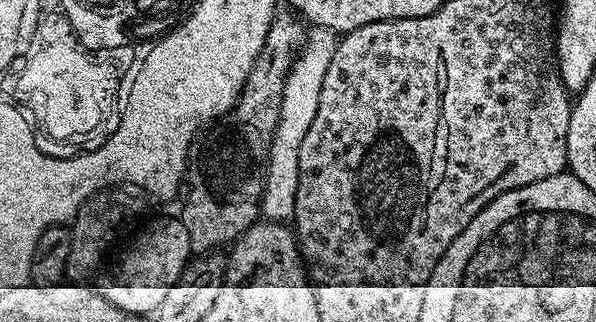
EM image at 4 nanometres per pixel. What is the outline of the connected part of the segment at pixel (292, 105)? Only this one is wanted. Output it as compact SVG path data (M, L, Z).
M312 27L307 32L304 46L297 53L282 89L282 105L276 131L272 135L272 144L268 154L268 174L264 177L264 198L260 200L263 218L268 221L288 221L296 213L296 190L298 189L298 149L306 129L318 113L318 93L322 93L322 80L330 61L334 58L334 49L338 42L337 32L327 31L325 27Z

